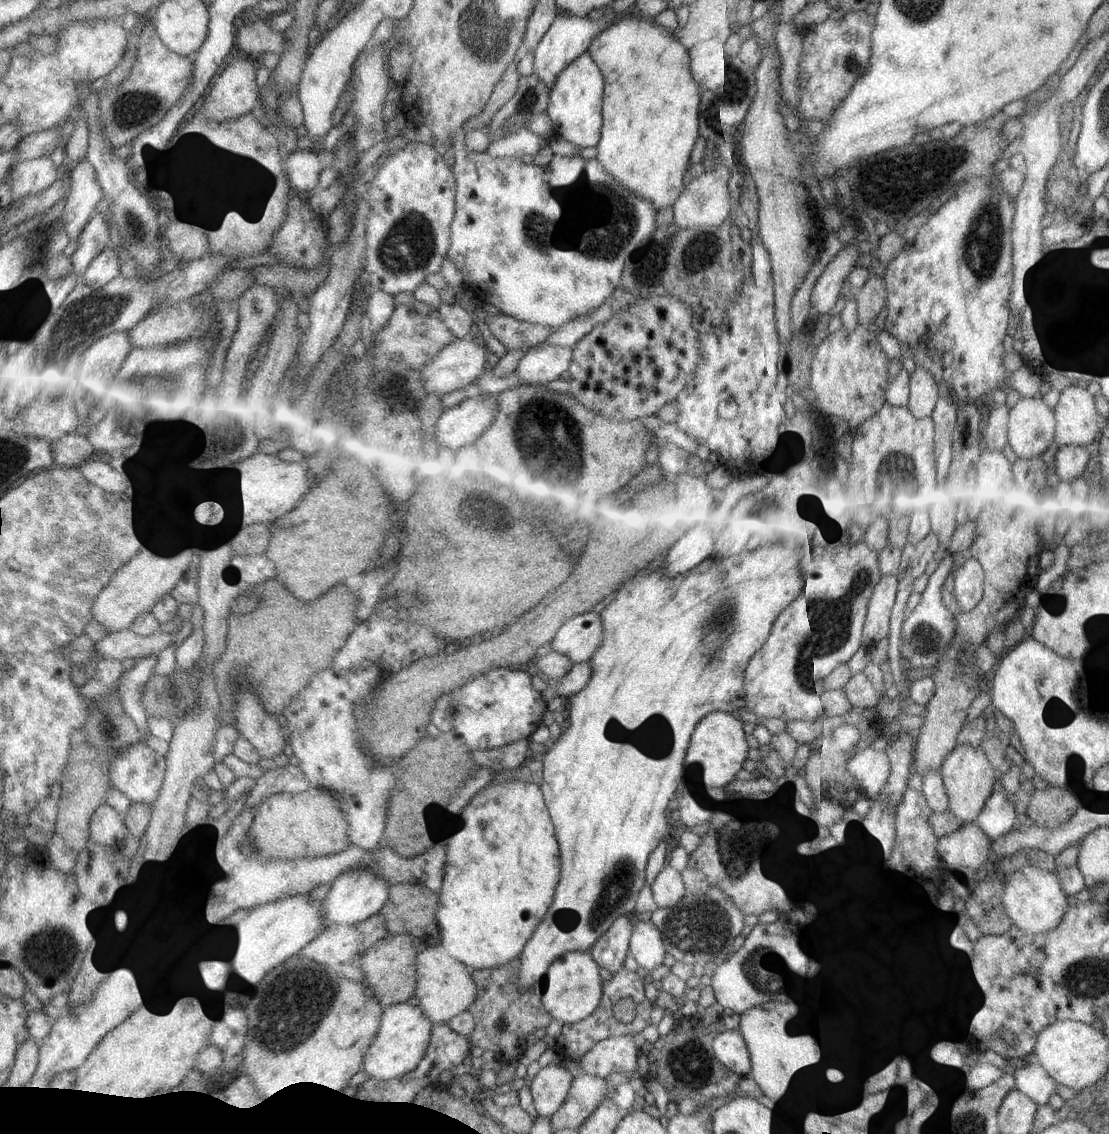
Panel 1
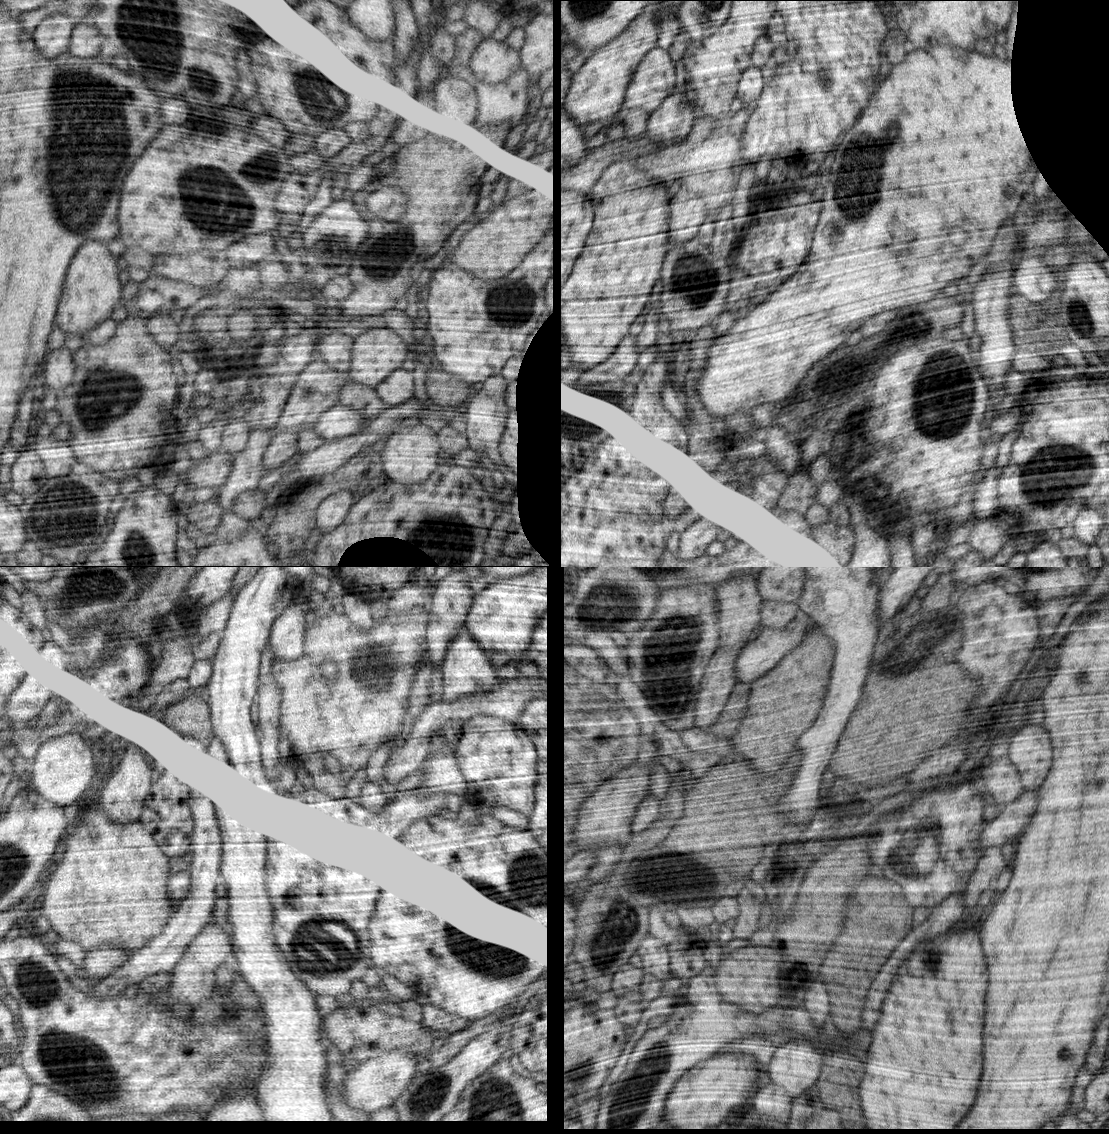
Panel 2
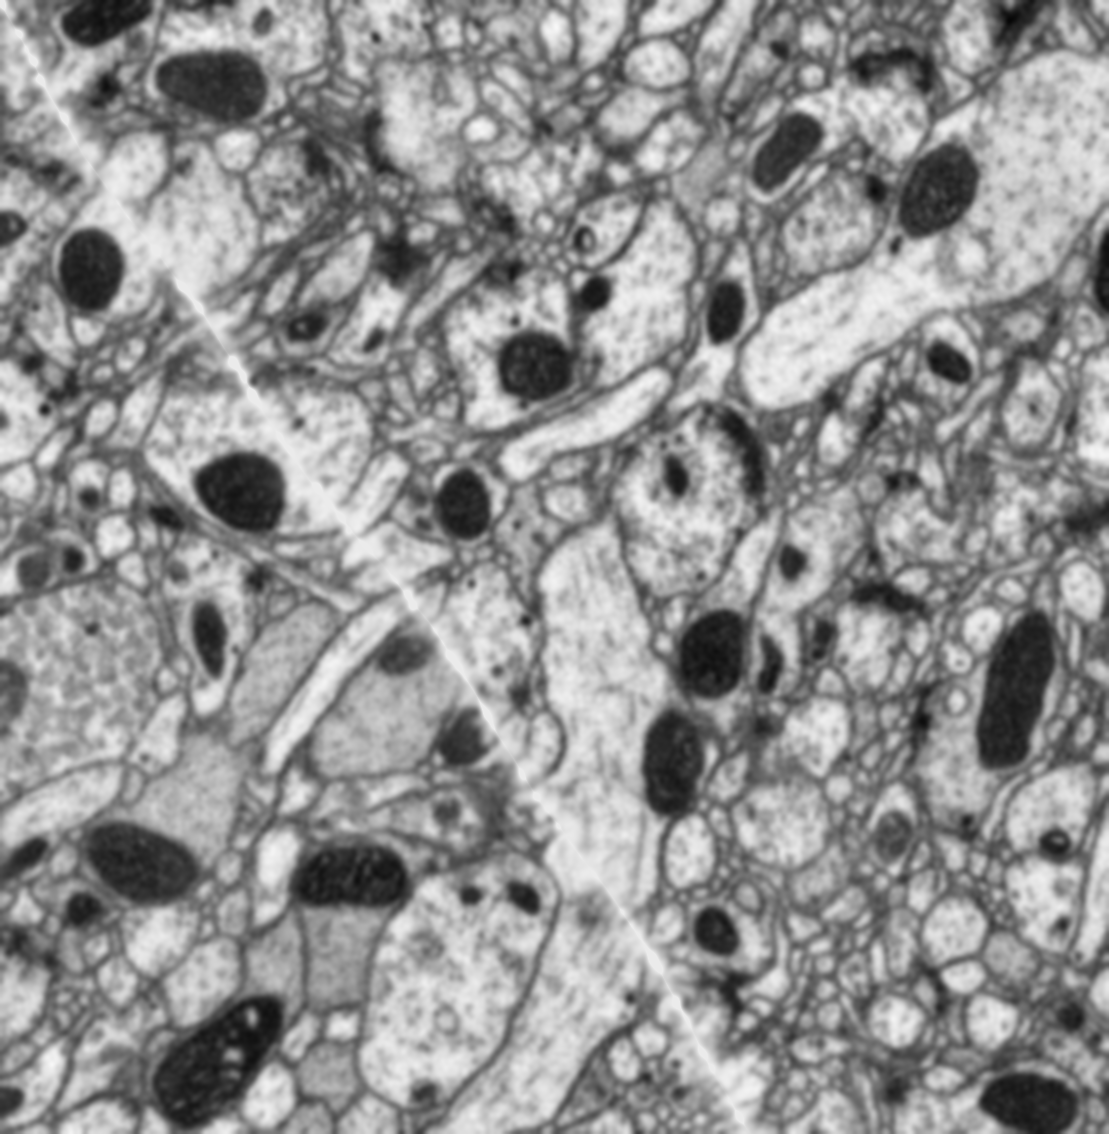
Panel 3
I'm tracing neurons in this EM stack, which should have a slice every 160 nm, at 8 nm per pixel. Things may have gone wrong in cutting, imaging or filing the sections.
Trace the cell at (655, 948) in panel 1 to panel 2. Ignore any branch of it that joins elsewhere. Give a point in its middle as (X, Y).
(6, 532)

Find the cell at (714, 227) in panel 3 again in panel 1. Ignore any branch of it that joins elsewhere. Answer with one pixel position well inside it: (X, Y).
(712, 63)

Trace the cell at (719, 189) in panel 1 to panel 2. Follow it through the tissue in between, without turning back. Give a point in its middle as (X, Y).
(624, 360)

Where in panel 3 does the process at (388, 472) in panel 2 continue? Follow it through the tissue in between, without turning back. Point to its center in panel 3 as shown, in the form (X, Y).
(989, 1022)

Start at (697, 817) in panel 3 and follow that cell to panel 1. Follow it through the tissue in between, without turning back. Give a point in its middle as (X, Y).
(717, 749)

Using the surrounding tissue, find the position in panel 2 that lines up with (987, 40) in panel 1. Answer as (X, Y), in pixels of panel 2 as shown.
(920, 225)

